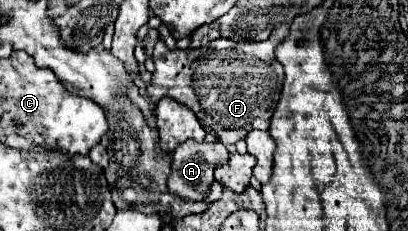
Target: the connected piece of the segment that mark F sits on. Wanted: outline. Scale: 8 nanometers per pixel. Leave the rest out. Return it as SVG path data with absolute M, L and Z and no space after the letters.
M281 22L277 28L273 28L271 36L263 42L235 42L229 38L217 38L211 40L205 48L187 48L187 50L169 50L163 40L155 42L153 48L153 78L147 86L147 96L153 104L157 104L163 96L169 96L177 100L179 104L187 106L195 112L197 120L205 128L205 132L213 134L219 142L225 146L235 144L237 140L243 140L251 130L269 130L269 118L275 112L275 106L279 102L279 92L283 86L283 66L275 58L275 48L289 36L289 24Z

